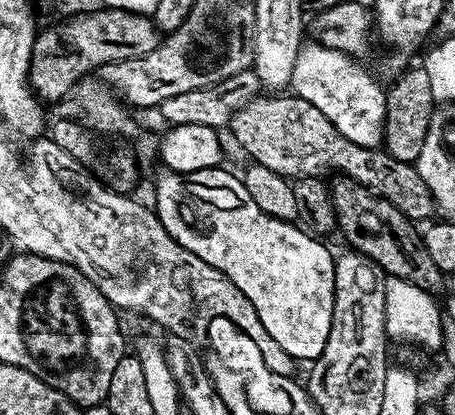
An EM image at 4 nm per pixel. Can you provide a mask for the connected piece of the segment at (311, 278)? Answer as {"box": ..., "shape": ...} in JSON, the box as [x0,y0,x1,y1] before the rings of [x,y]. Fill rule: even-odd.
{"box":[153,167,335,363],"shape":[[[227,167],[192,173],[163,171],[155,181],[153,208],[178,245],[227,276],[253,303],[262,326],[282,350],[299,363],[319,358],[333,323],[335,257],[318,236],[298,224],[265,215]]]}

